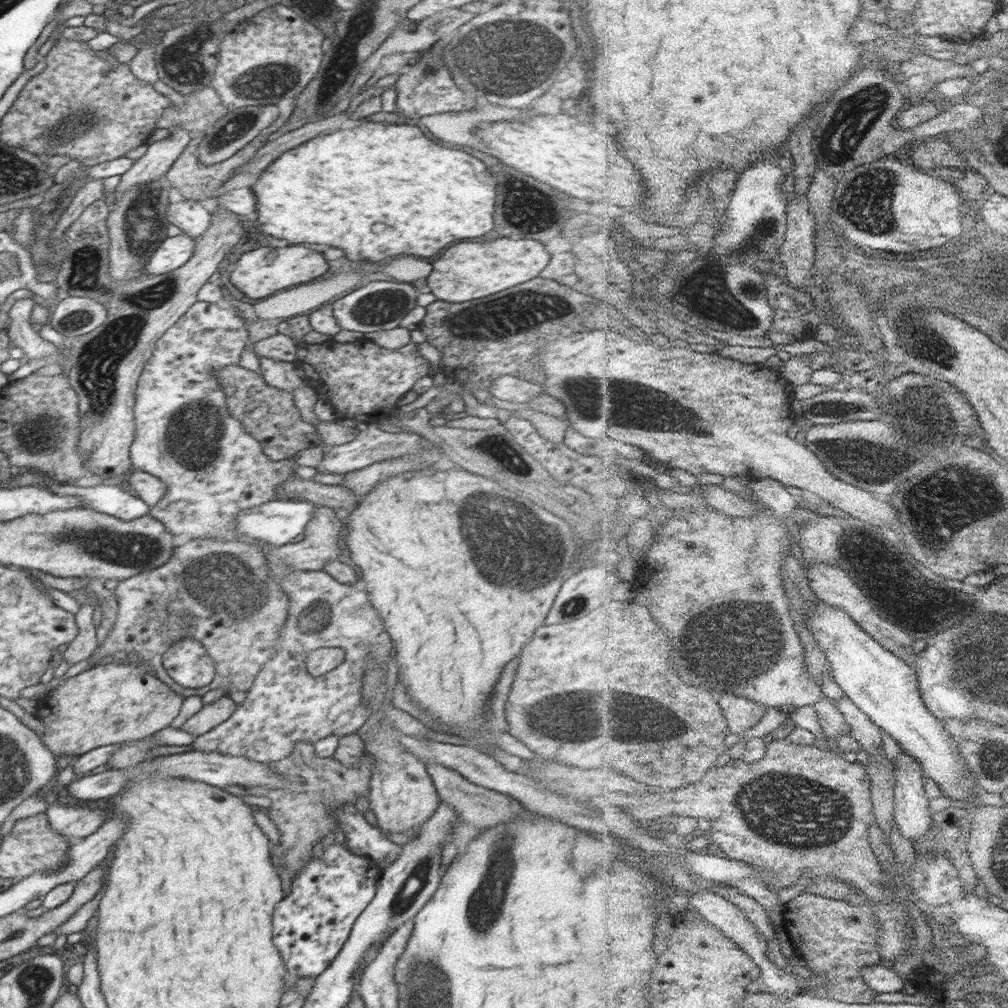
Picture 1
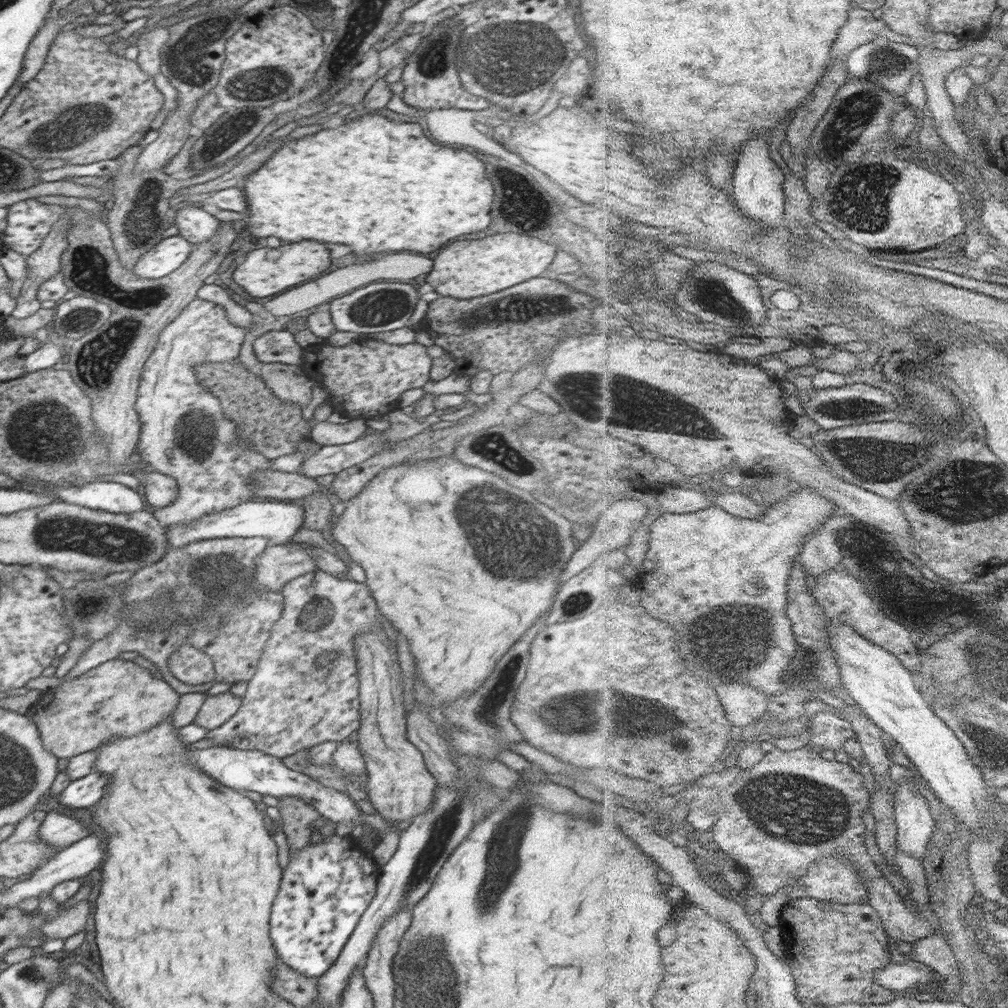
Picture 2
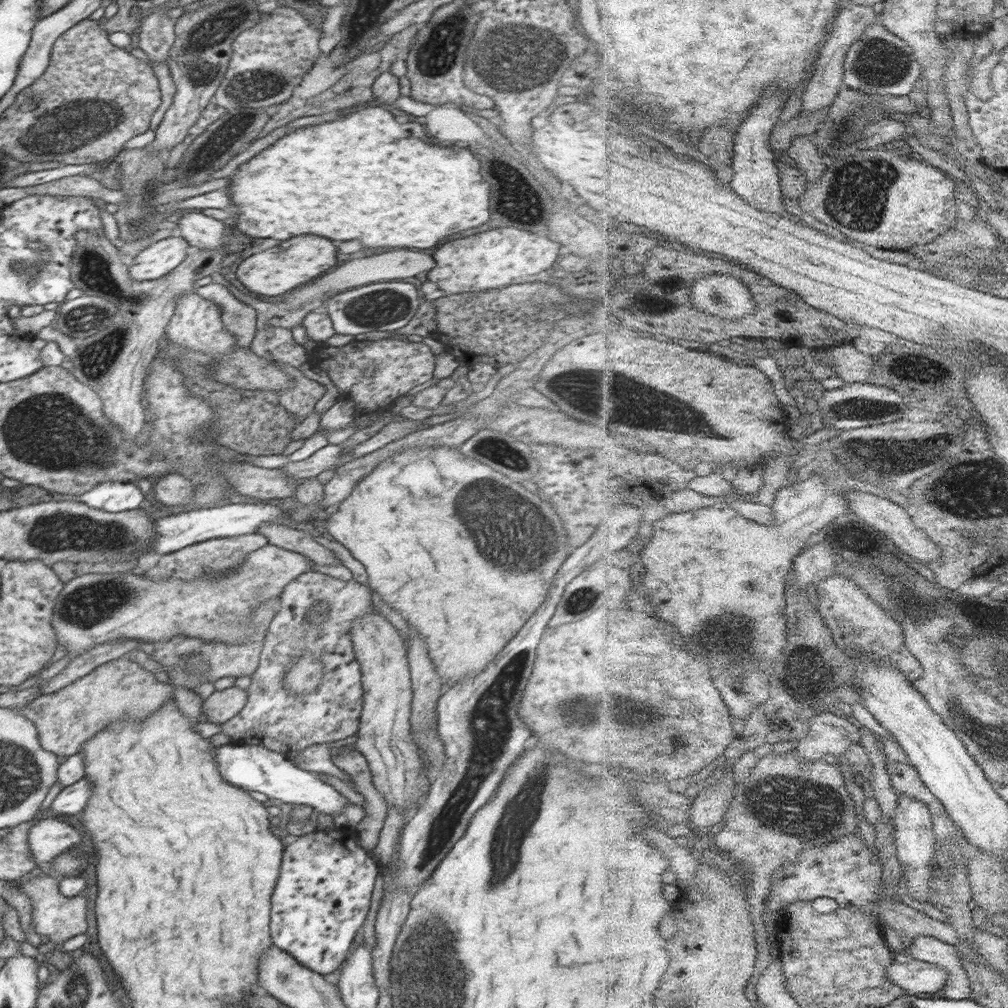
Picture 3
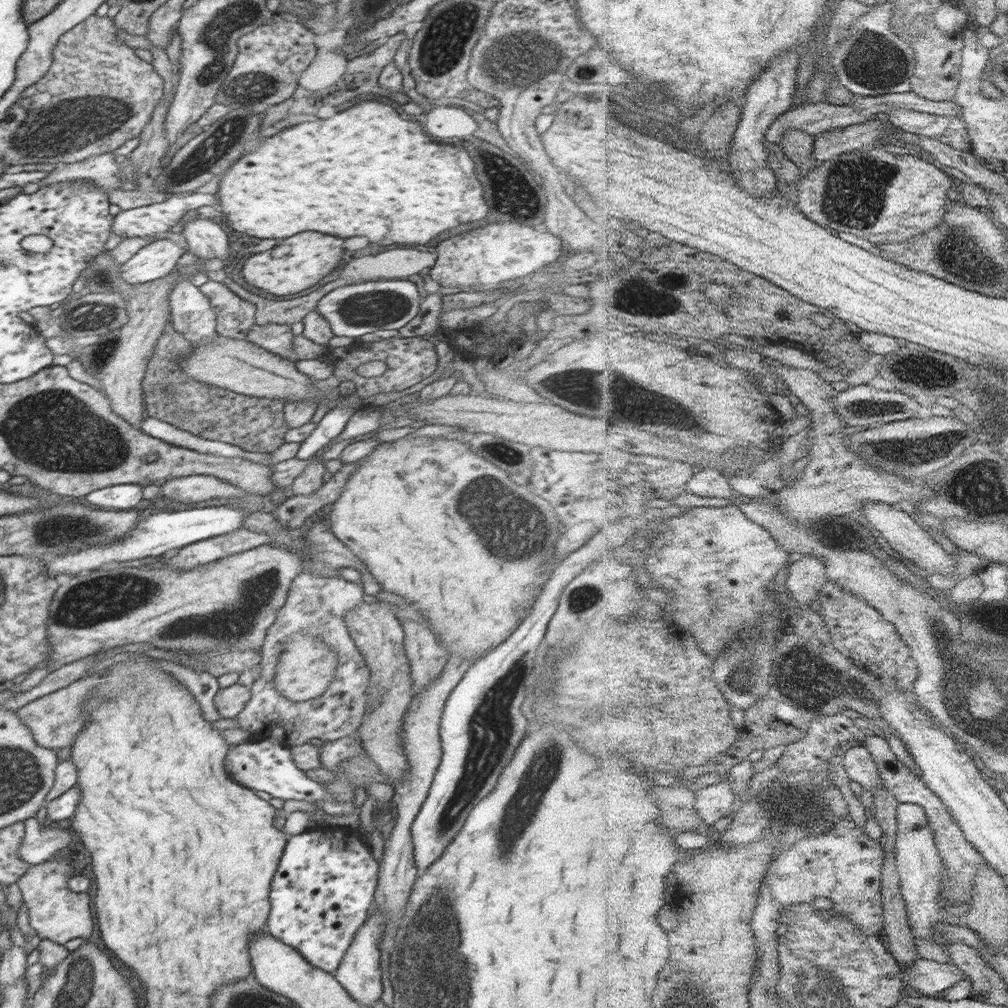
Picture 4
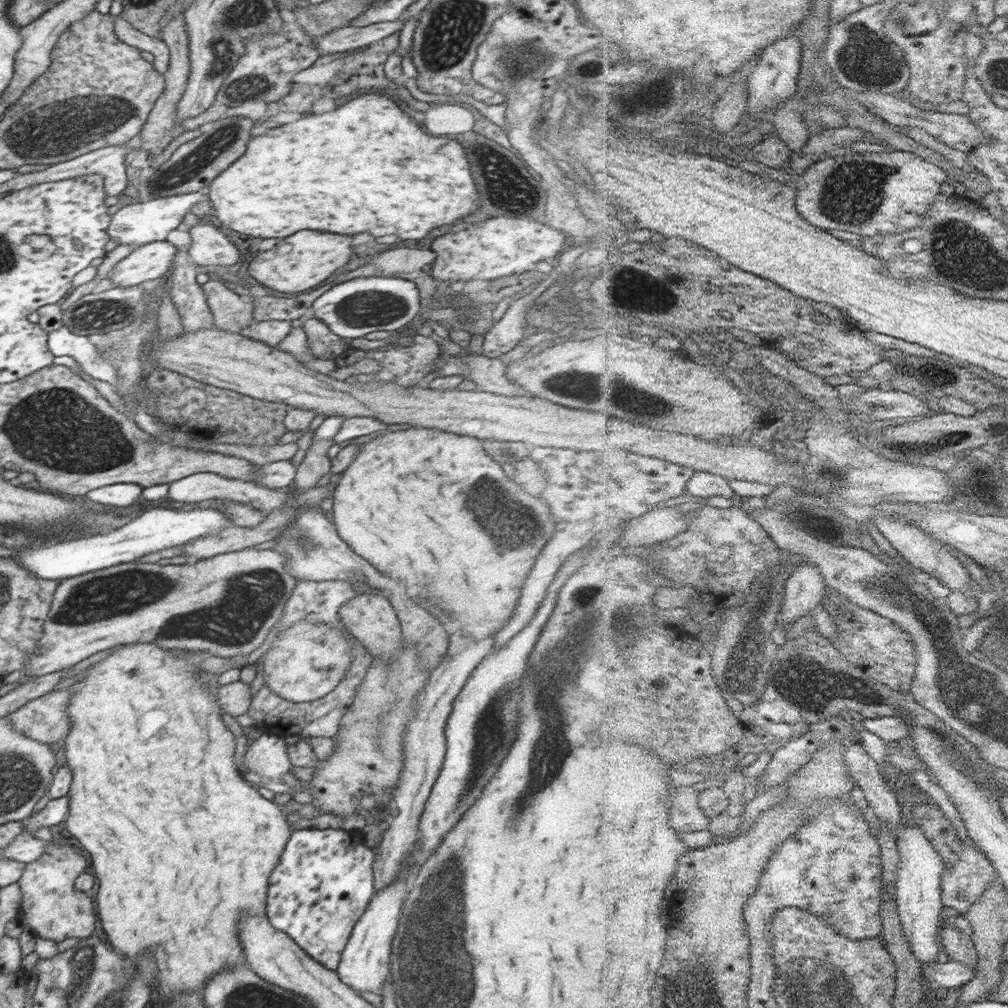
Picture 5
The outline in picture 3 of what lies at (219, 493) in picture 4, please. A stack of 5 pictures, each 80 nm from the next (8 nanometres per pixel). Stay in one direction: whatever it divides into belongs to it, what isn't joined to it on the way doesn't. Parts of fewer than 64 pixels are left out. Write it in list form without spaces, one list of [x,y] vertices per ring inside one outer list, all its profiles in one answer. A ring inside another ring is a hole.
[[[168,473],[153,483],[154,498],[169,506],[183,505],[191,501],[196,485],[180,473]]]

